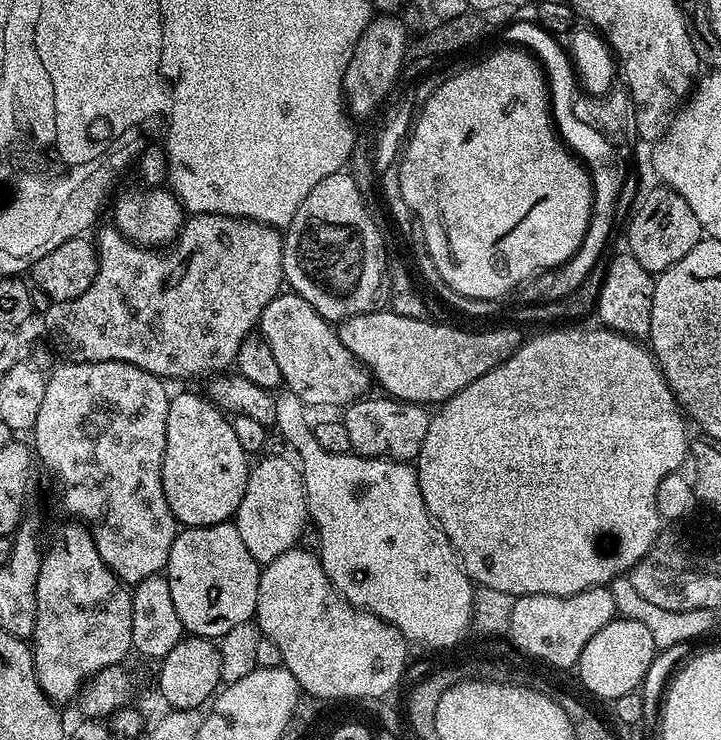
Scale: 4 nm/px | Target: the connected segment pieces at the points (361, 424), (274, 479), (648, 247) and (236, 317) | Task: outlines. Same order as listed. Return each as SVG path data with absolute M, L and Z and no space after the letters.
M384 394L379 395L373 400L353 400L343 409L342 419L350 433L352 452L357 456L415 461L416 455L422 450L422 441L426 439L426 430L432 421L429 409L422 404L411 404L405 400L393 400Z
M273 454L251 465L246 482L246 494L242 494L242 502L238 506L234 523L238 534L242 534L242 542L246 550L261 566L274 562L278 554L286 554L297 547L302 528L310 523L304 478L300 469L284 456Z
M656 186L656 189L641 202L628 224L628 248L627 251L647 272L659 274L666 271L674 262L682 262L694 246L705 235L704 227L698 222L694 210L686 203L686 198L667 186Z
M201 212L189 215L183 222L179 235L168 251L149 251L147 247L128 240L113 226L107 226L94 236L96 257L98 258L98 274L94 274L94 282L90 282L90 290L76 300L62 300L49 303L47 312L43 313L44 328L48 331L51 347L55 349L65 361L73 364L82 362L102 362L103 360L117 360L138 366L150 374L172 380L188 380L191 376L208 376L223 373L231 369L236 362L238 346L248 336L253 335L259 325L262 310L266 310L268 303L275 296L281 295L282 285L285 283L284 267L282 266L282 250L284 242L281 233L268 224L259 224L253 220L243 220L237 216L223 216L222 214L202 214Z

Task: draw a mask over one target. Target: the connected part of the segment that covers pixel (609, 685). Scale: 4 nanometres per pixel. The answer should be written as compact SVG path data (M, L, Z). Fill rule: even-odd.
M617 618L611 620L582 650L578 677L586 682L586 690L601 701L613 702L620 695L630 694L641 687L651 662L657 656L653 635L638 621Z

